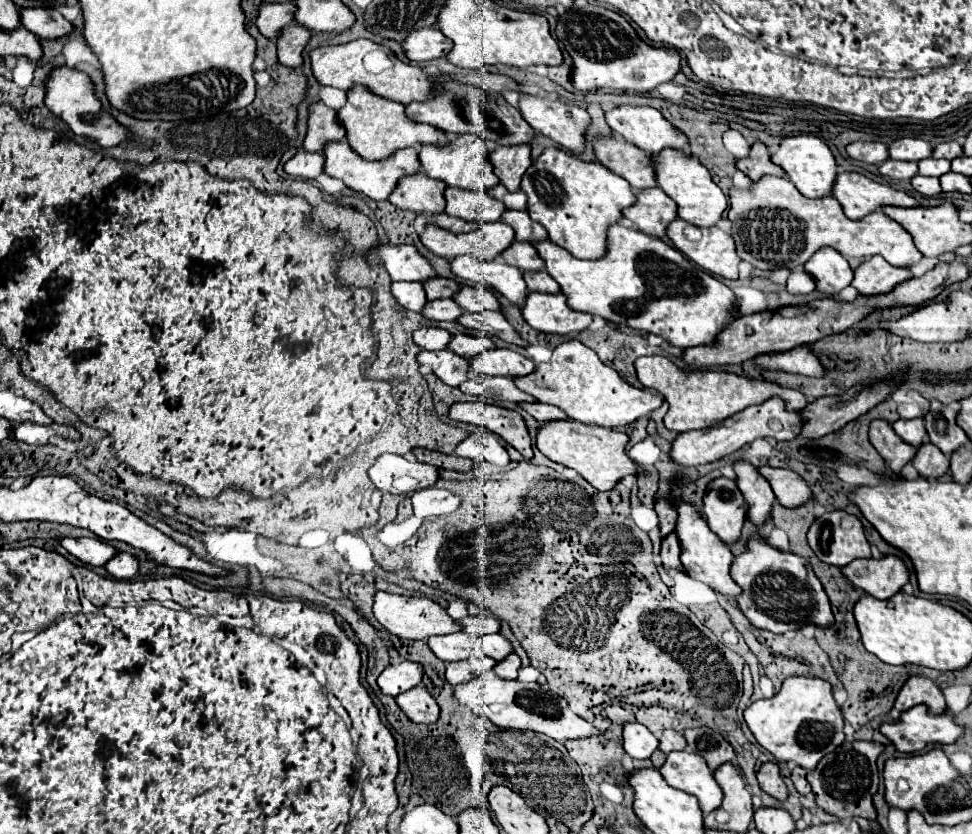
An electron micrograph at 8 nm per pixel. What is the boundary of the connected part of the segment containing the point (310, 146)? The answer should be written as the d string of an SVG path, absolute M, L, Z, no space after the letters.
M313 102L309 106L307 136L303 140L303 150L323 152L327 142L343 140L343 138L345 138L345 128L337 122L335 110L331 110L323 102Z

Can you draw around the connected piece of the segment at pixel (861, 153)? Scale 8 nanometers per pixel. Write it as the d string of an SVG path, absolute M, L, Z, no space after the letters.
M853 142L847 146L847 154L853 160L861 160L867 164L881 164L887 160L887 146L881 142Z

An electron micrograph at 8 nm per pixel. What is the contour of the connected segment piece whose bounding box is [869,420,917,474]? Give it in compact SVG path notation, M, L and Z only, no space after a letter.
M873 420L869 426L869 440L875 450L889 462L891 472L901 472L901 468L915 456L917 448L903 442L887 420Z

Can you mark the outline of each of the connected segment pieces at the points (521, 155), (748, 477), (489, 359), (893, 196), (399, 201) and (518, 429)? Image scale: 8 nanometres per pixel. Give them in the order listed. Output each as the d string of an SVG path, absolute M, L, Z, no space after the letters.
M529 144L521 146L501 146L495 152L489 154L489 160L493 164L493 170L501 184L515 192L519 190L521 178L525 170L531 166L531 156L529 156Z
M735 460L733 470L737 474L737 478L735 478L737 488L741 490L741 494L745 496L745 500L749 504L749 520L755 524L765 522L767 514L771 512L771 506L775 502L769 482L759 474L757 466L753 466L749 462Z
M507 348L487 350L471 360L471 370L487 376L507 376L519 378L527 376L535 370L535 362Z
M843 172L835 178L833 196L839 200L847 218L859 220L885 204L917 206L917 200L907 192L877 184L859 172Z
M423 170L415 176L403 176L391 192L389 202L401 210L411 212L443 212L445 210L445 184L441 180L431 180Z
M459 402L459 404L451 406L449 416L451 416L451 420L483 426L483 428L491 430L493 434L501 436L505 442L509 442L527 460L533 458L531 436L529 436L527 424L517 412L499 408L495 404L485 404L485 402Z

